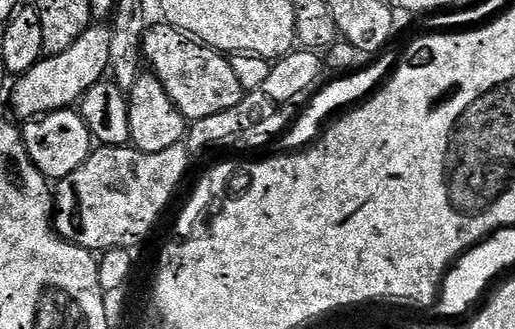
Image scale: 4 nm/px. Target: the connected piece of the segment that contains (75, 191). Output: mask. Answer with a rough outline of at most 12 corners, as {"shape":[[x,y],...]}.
{"shape":[[98,146],[54,190],[54,229],[133,249],[191,160]]}

